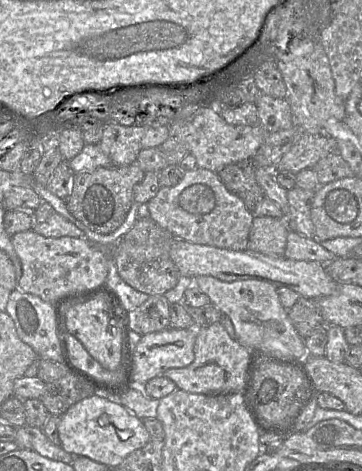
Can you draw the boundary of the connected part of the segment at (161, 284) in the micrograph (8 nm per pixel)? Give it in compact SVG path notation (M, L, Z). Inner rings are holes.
M150 217L138 219L133 227L112 247L112 259L121 279L149 296L164 295L174 288L181 274L170 257L173 235Z

